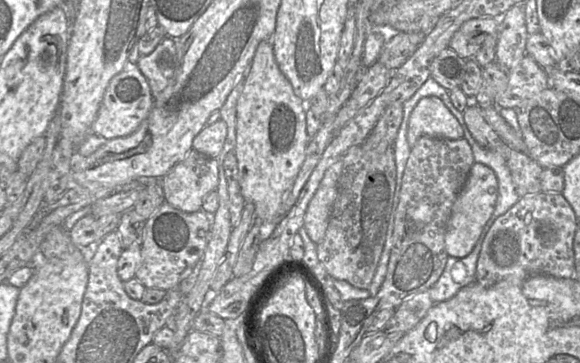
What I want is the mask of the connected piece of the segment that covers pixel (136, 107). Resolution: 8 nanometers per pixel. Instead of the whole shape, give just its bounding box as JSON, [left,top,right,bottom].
[91,61,154,140]

